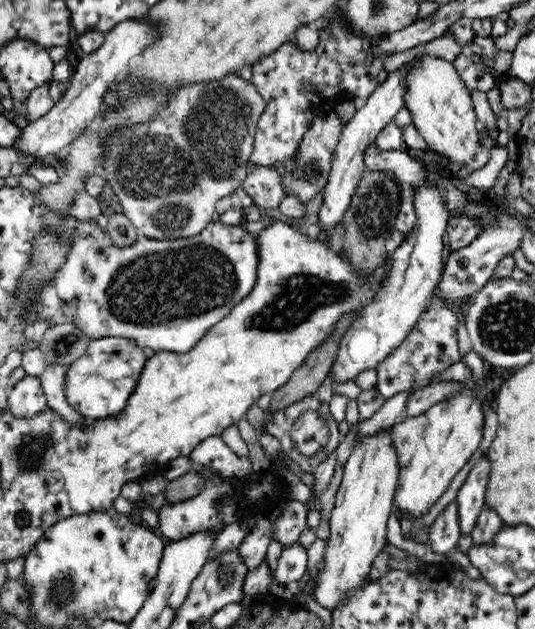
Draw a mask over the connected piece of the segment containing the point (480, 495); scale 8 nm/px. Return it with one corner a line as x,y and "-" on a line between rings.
484,455
470,469
464,483
459,489
456,500
458,520
460,520
460,535
471,534
478,514
485,506
485,493
490,475
490,459

